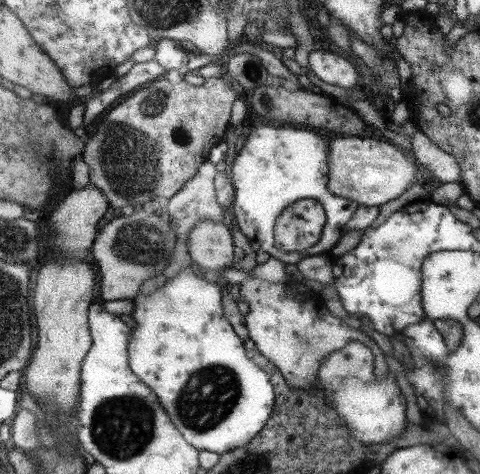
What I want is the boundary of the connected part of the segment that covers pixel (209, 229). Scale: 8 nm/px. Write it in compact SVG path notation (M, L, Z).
M208 219L196 223L189 234L188 245L193 266L202 272L216 270L224 282L226 270L233 268L234 262L232 232L224 223Z

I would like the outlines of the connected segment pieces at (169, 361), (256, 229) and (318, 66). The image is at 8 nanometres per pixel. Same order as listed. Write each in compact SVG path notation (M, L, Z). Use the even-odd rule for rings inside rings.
M182 270L176 278L166 280L158 291L136 295L132 299L134 309L128 315L134 323L128 347L132 373L151 388L159 401L164 400L164 410L172 412L171 420L188 444L219 455L250 444L267 427L276 401L270 376L246 356L244 342L224 318L220 287L218 282L210 284L198 278L192 270Z
M260 125L247 136L242 149L235 155L232 166L234 188L234 218L240 232L248 238L254 252L264 250L284 264L296 264L302 258L325 254L338 244L342 226L352 218L358 203L328 191L328 145L322 136L292 125ZM312 198L326 211L326 224L320 240L296 252L284 252L274 246L274 227L278 215L292 203Z
M314 49L309 54L309 63L310 70L314 71L314 74L326 84L334 84L340 88L352 88L356 84L358 74L354 66L336 53Z

